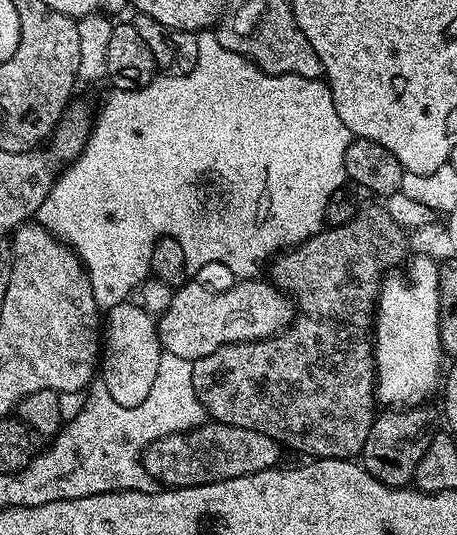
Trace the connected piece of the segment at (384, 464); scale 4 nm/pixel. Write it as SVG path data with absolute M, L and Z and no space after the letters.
M414 406L411 408L385 410L382 416L380 413L374 419L371 426L371 434L367 434L367 442L361 451L359 457L361 467L366 468L376 480L392 488L403 488L412 485L415 466L419 466L419 458L423 458L423 450L427 450L431 438L435 435L433 416L427 409L428 407L425 406Z

